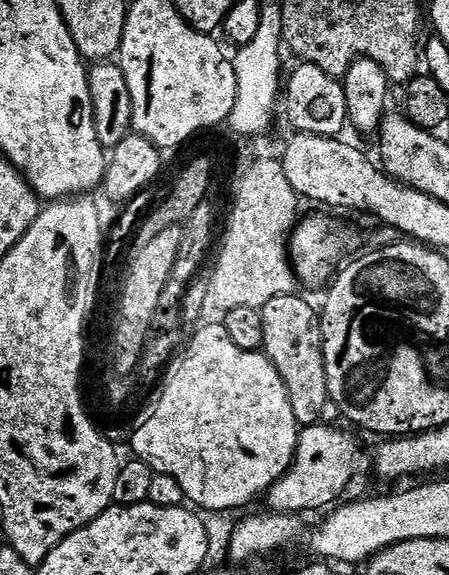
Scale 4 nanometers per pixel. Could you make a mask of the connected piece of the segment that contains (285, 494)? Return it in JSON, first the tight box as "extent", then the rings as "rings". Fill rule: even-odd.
{"extent":[266,423,360,515],"rings":[[[329,423],[306,425],[300,430],[298,447],[292,460],[292,466],[278,479],[266,494],[267,508],[274,513],[305,515],[315,509],[327,510],[341,500],[348,484],[356,477],[356,468],[360,465],[360,445],[356,442],[355,432],[335,429]]]}

